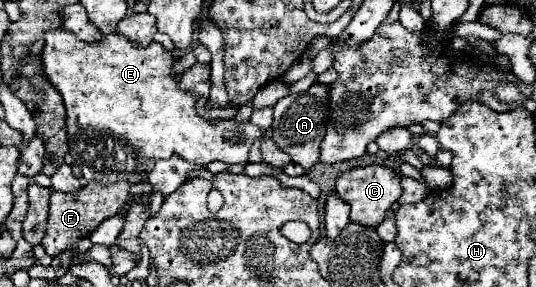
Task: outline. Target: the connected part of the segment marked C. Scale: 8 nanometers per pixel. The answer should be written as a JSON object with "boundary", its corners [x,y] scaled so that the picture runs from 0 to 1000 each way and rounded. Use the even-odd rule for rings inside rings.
{"boundary":[[[681,575],[662,582],[655,596],[644,596],[629,624],[629,679],[651,707],[655,721],[655,770],[681,784],[681,791],[703,791],[718,763],[718,735],[748,686],[748,638],[744,603],[718,575]]]}

